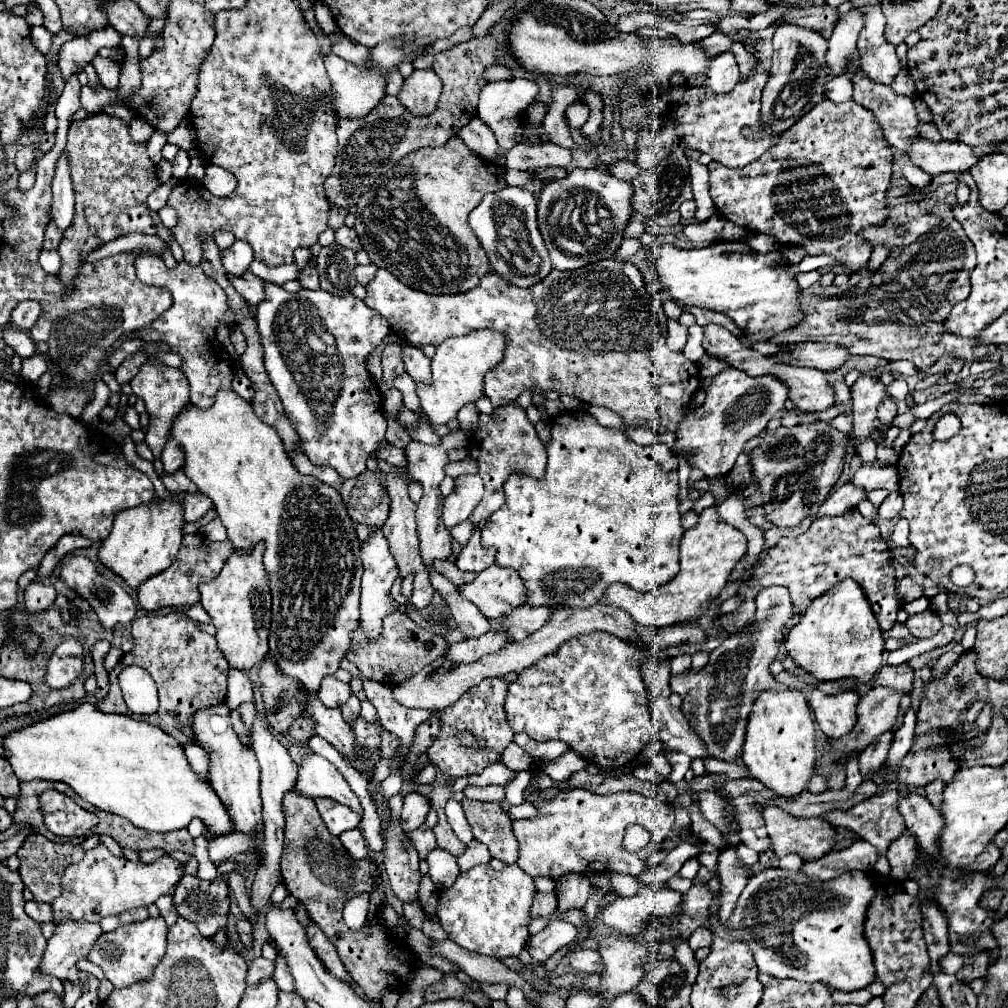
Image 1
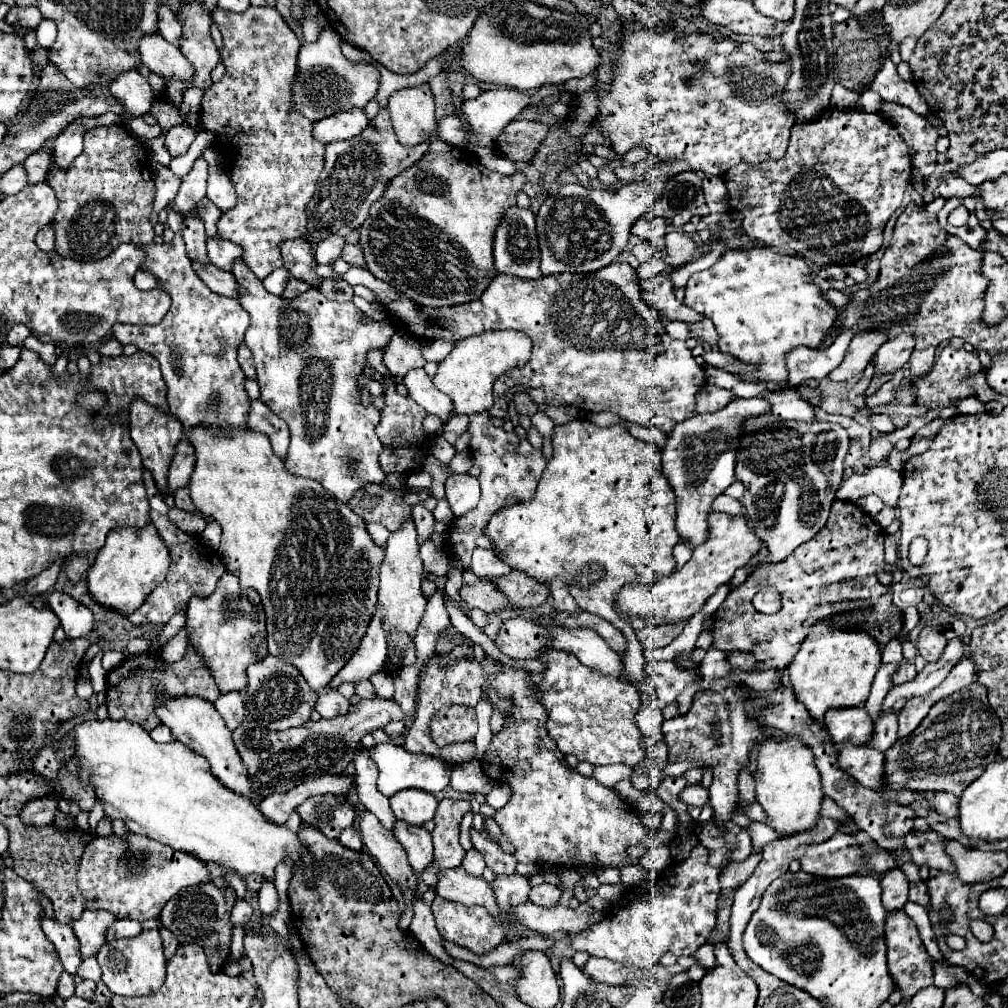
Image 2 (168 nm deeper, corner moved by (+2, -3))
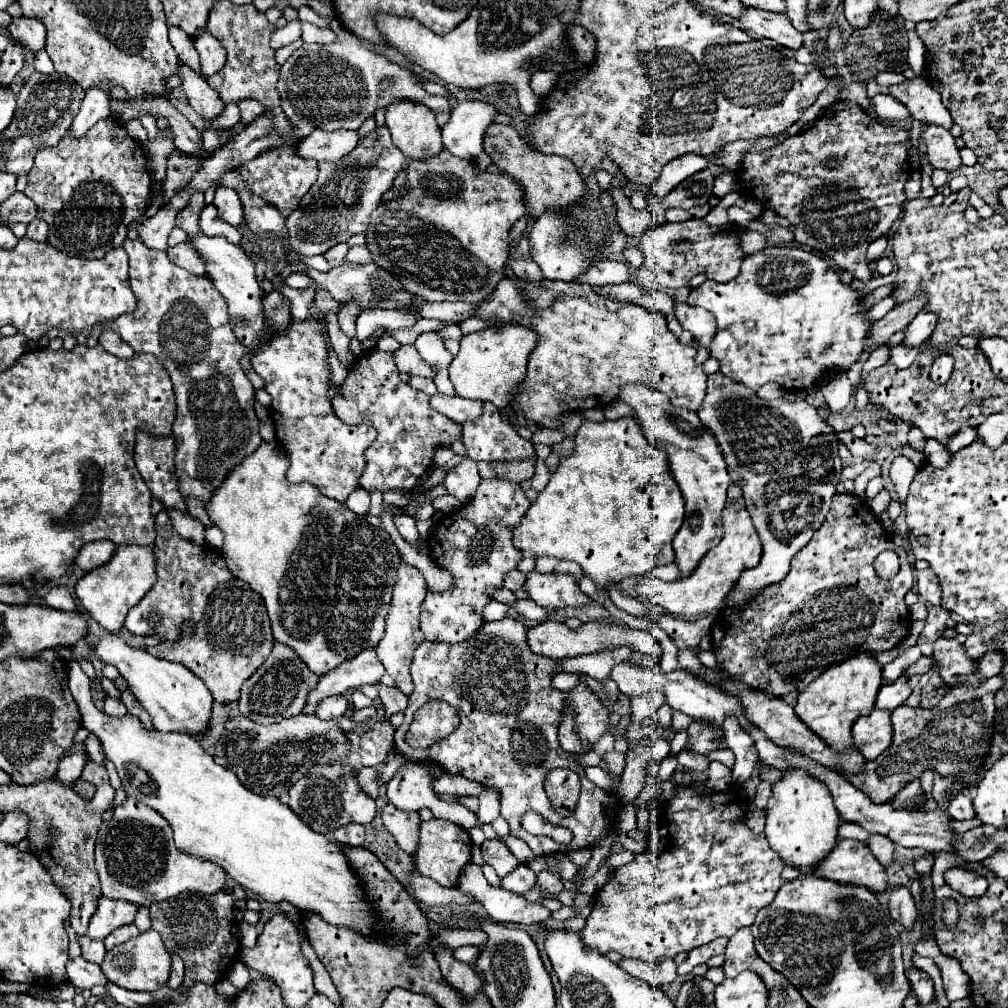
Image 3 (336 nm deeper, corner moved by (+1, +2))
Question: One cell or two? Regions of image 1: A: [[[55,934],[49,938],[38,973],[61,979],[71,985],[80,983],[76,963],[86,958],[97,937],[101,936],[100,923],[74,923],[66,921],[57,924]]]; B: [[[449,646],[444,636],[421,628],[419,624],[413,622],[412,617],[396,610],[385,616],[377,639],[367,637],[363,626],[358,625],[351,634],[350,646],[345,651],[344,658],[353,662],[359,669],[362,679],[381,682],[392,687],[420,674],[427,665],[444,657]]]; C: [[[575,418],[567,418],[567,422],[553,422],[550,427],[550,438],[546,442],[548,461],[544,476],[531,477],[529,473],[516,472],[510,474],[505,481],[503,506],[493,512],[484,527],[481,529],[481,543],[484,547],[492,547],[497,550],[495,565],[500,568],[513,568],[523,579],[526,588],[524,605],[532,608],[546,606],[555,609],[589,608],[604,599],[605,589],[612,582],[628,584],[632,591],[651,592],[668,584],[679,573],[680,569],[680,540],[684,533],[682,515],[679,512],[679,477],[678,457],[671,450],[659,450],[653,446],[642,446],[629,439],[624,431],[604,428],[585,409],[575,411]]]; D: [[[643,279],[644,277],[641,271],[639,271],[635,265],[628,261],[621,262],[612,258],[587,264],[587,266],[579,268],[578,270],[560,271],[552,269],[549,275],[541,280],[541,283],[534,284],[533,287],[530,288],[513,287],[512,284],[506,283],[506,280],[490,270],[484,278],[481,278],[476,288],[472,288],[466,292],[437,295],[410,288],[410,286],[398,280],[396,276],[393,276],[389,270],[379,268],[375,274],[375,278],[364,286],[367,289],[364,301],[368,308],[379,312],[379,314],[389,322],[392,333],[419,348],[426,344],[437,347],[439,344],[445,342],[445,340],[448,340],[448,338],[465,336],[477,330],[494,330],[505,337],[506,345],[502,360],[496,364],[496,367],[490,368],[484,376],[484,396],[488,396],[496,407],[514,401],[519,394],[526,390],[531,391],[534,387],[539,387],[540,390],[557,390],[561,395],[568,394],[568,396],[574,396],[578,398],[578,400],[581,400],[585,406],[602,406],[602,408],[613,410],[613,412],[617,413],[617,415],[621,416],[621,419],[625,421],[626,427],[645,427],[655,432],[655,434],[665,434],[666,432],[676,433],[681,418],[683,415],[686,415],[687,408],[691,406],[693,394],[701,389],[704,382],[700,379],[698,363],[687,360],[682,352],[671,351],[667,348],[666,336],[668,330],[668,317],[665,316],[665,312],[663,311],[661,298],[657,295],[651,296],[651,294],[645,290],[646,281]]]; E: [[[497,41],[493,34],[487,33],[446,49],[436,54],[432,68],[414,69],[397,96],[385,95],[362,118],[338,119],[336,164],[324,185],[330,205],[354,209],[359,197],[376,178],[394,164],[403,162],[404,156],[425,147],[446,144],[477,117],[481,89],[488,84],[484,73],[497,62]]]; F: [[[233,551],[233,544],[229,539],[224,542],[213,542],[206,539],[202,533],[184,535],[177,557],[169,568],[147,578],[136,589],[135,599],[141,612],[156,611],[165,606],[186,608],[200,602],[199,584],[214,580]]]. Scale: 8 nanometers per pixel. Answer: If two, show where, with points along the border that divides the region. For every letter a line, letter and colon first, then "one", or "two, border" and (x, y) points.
A: one
B: one
C: one
D: one
E: two, border (433, 67), (441, 82), (441, 90), (431, 112), (425, 115), (413, 114), (397, 96)
F: one

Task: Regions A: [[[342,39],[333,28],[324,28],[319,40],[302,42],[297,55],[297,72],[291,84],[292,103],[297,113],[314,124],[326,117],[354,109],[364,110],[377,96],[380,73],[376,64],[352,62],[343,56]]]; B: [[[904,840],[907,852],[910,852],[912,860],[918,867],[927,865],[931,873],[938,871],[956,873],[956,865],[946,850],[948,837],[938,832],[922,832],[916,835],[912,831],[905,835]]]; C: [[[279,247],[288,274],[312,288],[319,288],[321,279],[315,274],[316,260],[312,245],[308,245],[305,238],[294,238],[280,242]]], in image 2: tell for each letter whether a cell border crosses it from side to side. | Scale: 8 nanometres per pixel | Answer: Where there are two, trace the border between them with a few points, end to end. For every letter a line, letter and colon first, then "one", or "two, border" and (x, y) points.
A: one
B: one
C: one

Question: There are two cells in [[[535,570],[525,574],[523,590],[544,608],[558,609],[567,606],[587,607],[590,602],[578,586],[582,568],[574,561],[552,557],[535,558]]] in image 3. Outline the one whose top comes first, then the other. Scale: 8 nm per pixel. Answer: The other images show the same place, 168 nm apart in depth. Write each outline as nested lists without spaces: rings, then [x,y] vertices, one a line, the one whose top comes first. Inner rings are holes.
[[[543,556],[535,558],[535,563],[535,570],[542,574],[570,574],[577,585],[578,580],[582,580],[582,568],[574,561]]]
[[[532,570],[525,575],[523,590],[531,600],[544,608],[587,607],[590,602],[570,574],[542,574]]]

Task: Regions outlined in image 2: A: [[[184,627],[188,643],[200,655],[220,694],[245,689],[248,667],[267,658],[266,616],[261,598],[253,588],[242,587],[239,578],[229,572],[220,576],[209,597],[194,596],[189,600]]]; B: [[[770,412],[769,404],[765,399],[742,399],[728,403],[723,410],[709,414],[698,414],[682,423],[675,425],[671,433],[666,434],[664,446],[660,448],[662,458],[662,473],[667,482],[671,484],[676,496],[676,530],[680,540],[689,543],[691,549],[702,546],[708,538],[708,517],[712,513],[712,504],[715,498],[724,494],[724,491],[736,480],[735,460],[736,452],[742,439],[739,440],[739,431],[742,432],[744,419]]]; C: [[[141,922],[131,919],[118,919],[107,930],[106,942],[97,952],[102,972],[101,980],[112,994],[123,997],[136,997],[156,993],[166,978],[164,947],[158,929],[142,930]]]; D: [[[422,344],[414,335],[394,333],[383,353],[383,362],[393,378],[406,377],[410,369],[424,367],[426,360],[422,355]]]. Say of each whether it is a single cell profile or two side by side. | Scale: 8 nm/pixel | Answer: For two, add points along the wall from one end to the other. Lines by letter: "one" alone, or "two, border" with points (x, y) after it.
A: one
B: one
C: two, border (142, 930), (134, 936), (106, 942)
D: one

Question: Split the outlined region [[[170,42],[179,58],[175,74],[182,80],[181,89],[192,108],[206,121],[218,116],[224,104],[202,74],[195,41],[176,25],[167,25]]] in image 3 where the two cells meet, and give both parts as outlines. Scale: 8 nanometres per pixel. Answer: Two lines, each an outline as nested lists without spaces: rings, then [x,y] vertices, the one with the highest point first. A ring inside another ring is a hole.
[[[167,25],[167,30],[179,62],[183,62],[183,64],[193,68],[194,71],[202,73],[194,39],[188,37],[188,34],[185,34],[184,30],[181,30],[180,27],[176,25]]]
[[[179,62],[175,74],[182,80],[181,89],[192,108],[206,121],[218,116],[224,110],[224,104],[207,82],[207,77],[194,71],[190,66]]]

